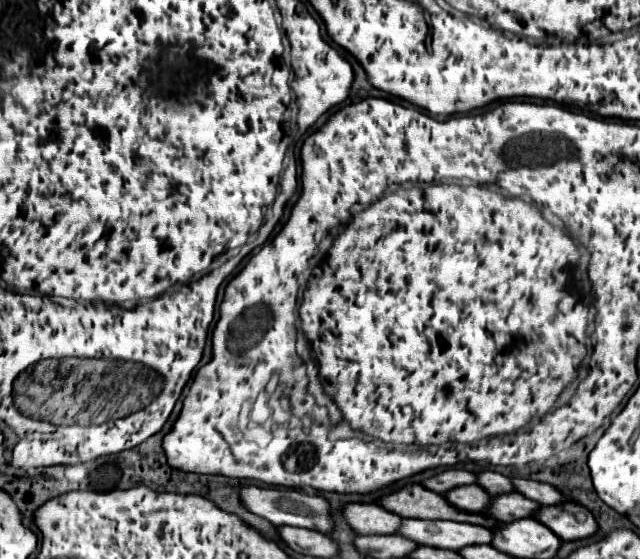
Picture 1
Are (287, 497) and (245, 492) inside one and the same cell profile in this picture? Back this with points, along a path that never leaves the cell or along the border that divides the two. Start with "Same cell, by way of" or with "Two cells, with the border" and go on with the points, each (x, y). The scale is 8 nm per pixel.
Same cell, by way of (266, 495)

